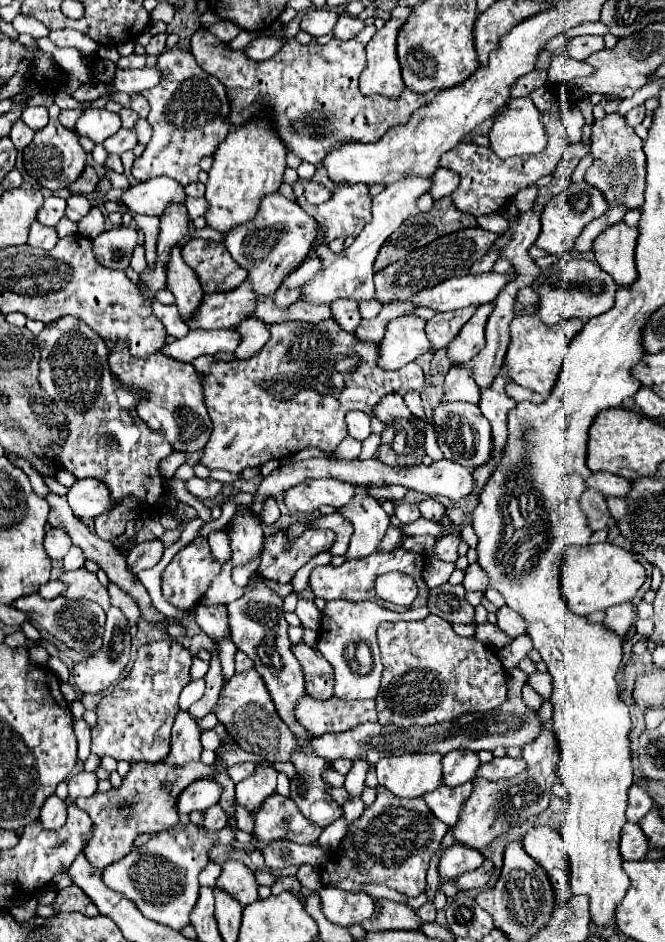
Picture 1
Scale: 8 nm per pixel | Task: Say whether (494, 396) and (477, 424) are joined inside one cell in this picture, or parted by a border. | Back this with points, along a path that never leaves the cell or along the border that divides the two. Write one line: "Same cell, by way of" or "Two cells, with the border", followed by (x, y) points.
Two cells, with the border (472, 470), (490, 462), (491, 458), (491, 426), (487, 418), (481, 413), (478, 404)

